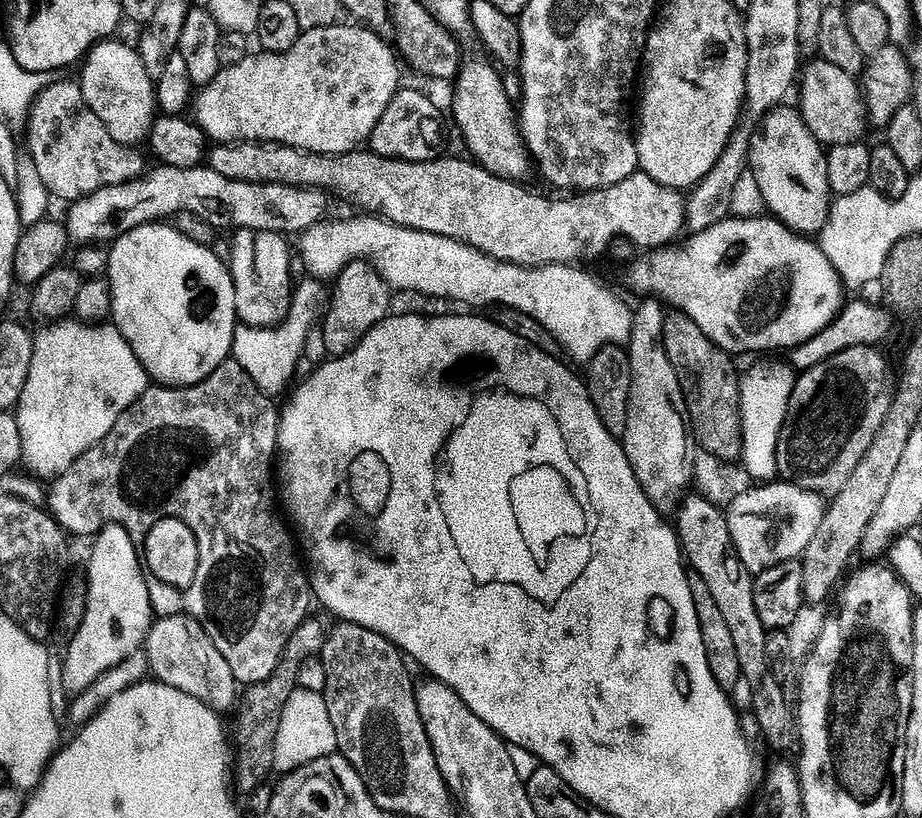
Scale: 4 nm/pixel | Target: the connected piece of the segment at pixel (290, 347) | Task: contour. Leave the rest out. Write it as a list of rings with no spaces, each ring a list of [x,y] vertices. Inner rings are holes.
[[[304,280],[301,284],[299,281],[295,285],[292,308],[281,324],[275,328],[237,327],[232,343],[232,356],[266,395],[276,398],[279,397],[279,392],[287,393],[290,385],[297,379],[296,367],[302,364],[304,344],[307,343],[309,336],[313,335],[312,323],[319,312],[321,315],[320,284],[316,280]]]

